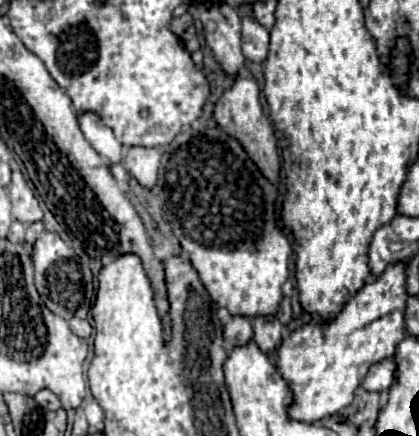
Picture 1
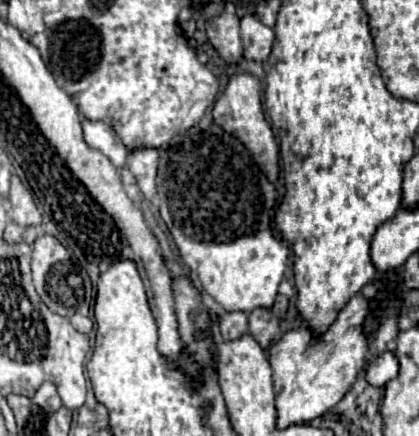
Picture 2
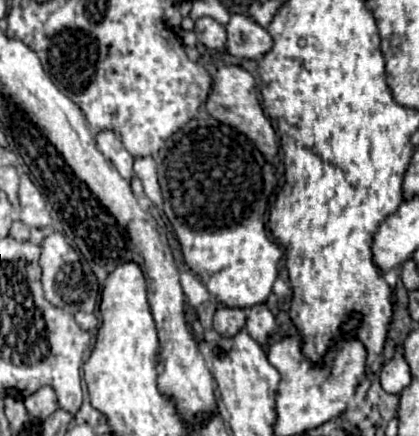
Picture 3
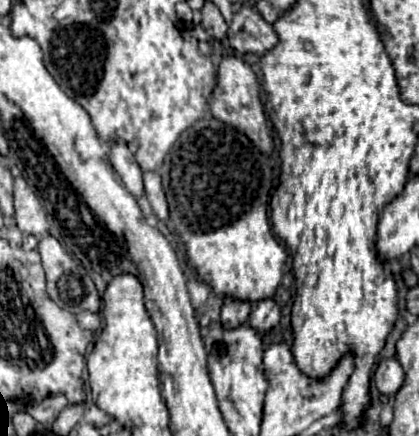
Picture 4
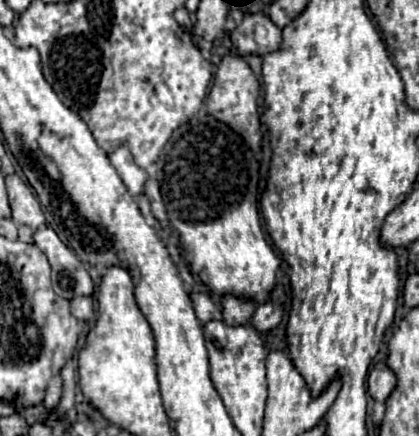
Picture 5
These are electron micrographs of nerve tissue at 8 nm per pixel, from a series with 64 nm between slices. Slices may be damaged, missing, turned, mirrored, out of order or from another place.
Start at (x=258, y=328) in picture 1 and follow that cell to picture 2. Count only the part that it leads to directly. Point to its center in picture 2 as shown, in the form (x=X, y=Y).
(x=264, y=326)

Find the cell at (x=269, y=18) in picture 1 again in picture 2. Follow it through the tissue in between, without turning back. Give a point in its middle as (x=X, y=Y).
(x=266, y=10)

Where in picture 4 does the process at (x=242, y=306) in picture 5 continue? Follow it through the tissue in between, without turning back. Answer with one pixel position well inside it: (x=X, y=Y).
(x=235, y=314)

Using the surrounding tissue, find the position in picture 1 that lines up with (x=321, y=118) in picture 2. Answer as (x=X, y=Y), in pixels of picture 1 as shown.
(x=322, y=117)

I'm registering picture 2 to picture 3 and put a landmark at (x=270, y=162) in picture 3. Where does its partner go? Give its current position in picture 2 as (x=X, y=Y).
(x=268, y=172)

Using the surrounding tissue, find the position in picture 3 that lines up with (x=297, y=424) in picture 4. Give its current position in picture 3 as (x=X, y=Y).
(x=307, y=423)

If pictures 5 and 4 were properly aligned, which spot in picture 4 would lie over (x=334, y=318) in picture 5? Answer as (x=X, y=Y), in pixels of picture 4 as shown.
(x=338, y=317)

